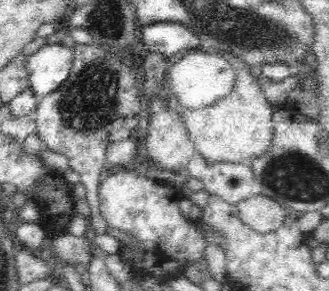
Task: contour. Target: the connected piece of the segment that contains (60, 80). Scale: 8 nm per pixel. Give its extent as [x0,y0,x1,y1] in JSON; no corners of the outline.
[28,44,74,104]

